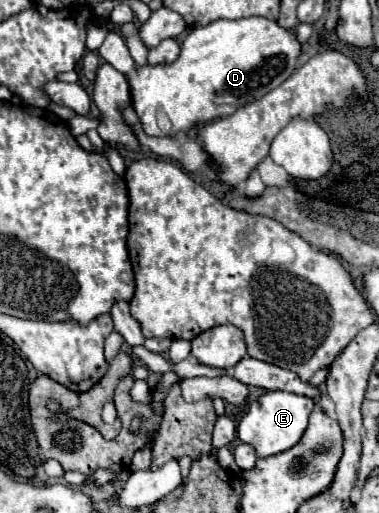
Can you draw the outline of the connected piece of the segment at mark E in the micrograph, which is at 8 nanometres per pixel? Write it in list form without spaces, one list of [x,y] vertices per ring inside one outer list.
[[[267,391],[257,401],[251,403],[249,411],[237,425],[237,435],[241,441],[255,447],[259,457],[269,457],[273,453],[283,453],[291,449],[307,429],[307,419],[315,403],[309,397],[287,393],[287,391]]]

